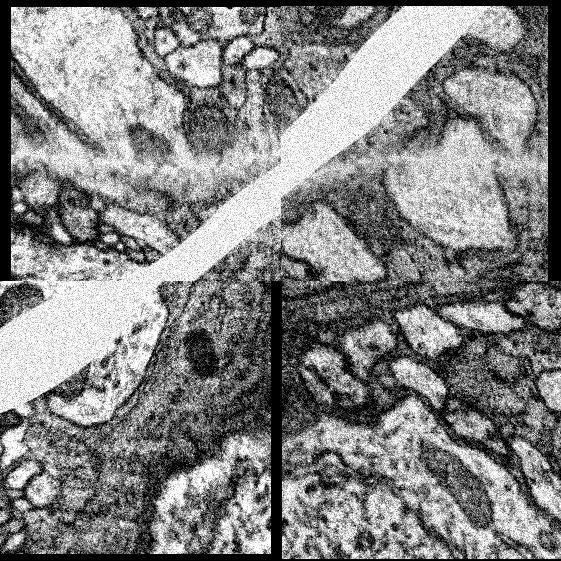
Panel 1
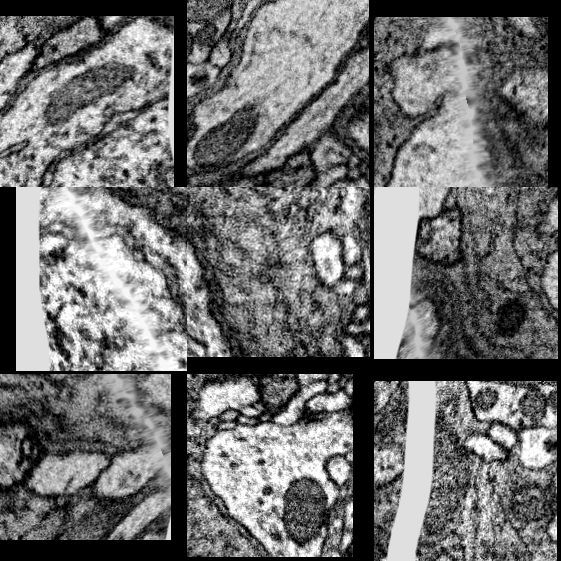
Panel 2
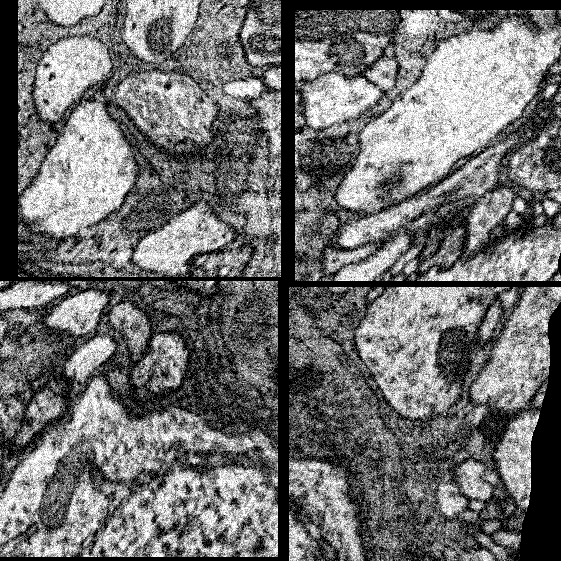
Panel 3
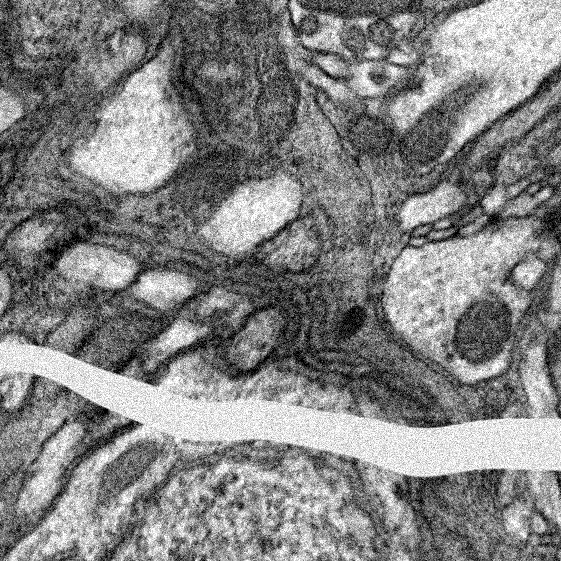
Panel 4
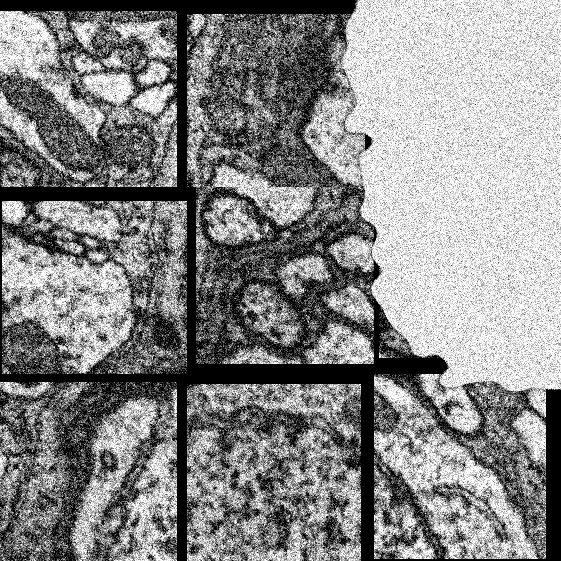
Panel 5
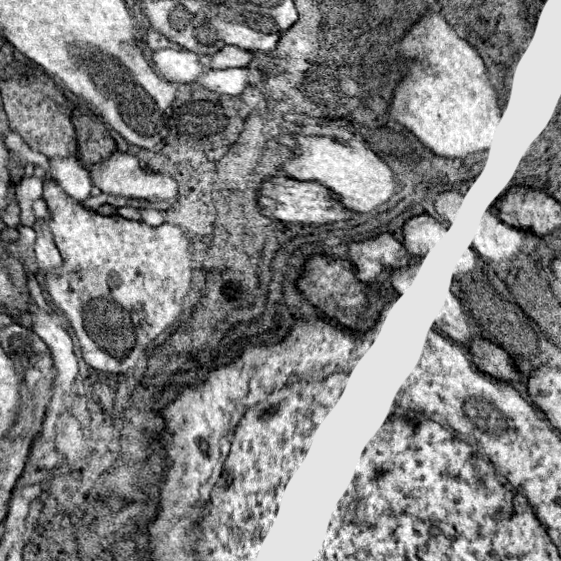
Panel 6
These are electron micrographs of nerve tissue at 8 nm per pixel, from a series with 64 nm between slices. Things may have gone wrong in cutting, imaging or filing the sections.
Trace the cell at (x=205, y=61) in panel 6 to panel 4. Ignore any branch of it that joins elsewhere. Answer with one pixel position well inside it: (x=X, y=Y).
(x=330, y=63)

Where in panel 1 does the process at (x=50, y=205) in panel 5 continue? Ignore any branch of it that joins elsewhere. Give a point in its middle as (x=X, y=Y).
(x=150, y=233)

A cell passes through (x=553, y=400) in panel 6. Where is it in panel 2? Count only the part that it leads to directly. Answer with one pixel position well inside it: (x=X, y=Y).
(x=1, y=84)

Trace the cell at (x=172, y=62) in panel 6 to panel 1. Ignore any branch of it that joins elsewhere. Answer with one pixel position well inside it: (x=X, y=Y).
(x=201, y=64)

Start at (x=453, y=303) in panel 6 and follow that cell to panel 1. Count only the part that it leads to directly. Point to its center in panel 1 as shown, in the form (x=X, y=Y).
(x=419, y=378)

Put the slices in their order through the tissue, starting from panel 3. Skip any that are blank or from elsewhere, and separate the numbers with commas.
3, 1, 2, 4, 5, 6

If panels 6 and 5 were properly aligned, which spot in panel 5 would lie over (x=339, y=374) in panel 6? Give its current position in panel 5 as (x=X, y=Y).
(x=252, y=409)

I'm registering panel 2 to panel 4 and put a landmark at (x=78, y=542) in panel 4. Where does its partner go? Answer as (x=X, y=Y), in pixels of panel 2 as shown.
(x=30, y=140)

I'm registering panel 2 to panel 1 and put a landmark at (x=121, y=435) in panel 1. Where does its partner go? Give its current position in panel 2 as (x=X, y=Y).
(x=223, y=201)

